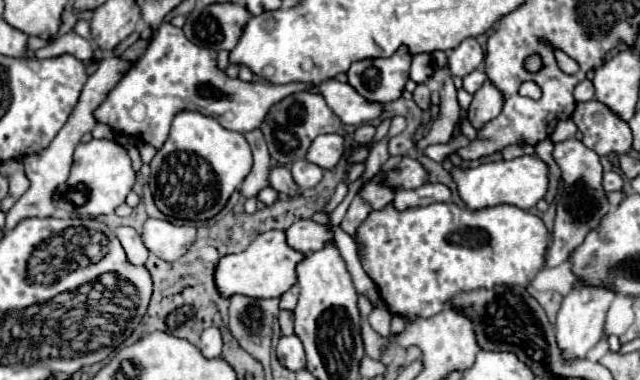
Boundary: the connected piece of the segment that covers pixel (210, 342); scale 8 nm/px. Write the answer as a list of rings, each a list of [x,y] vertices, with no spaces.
[[[209,327],[209,329],[205,329],[197,347],[199,347],[201,353],[203,353],[205,357],[209,357],[209,359],[219,357],[219,355],[221,355],[221,347],[223,347],[219,329],[217,329],[217,327]]]

